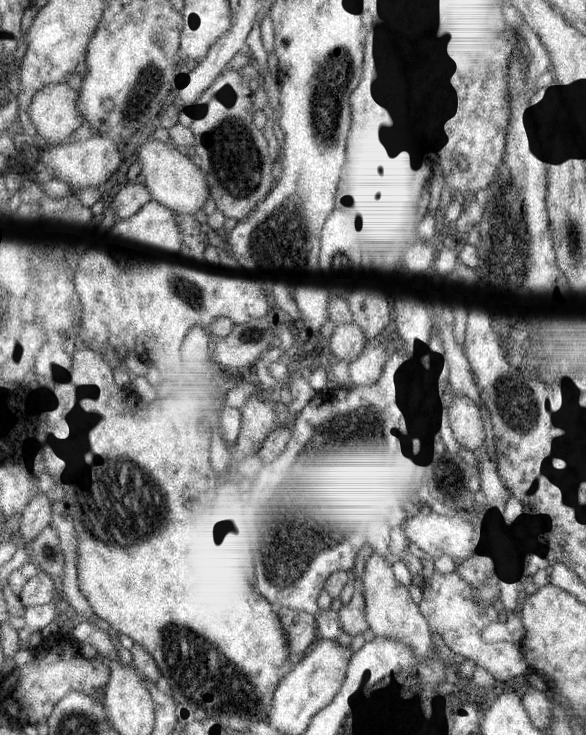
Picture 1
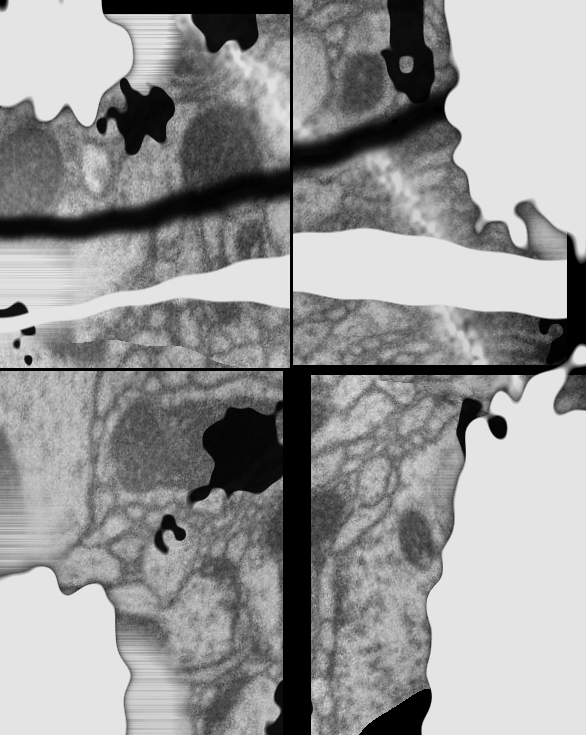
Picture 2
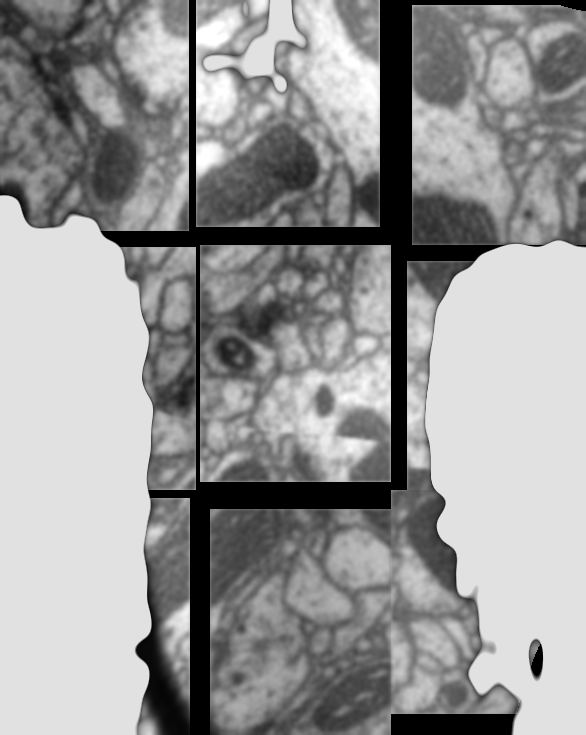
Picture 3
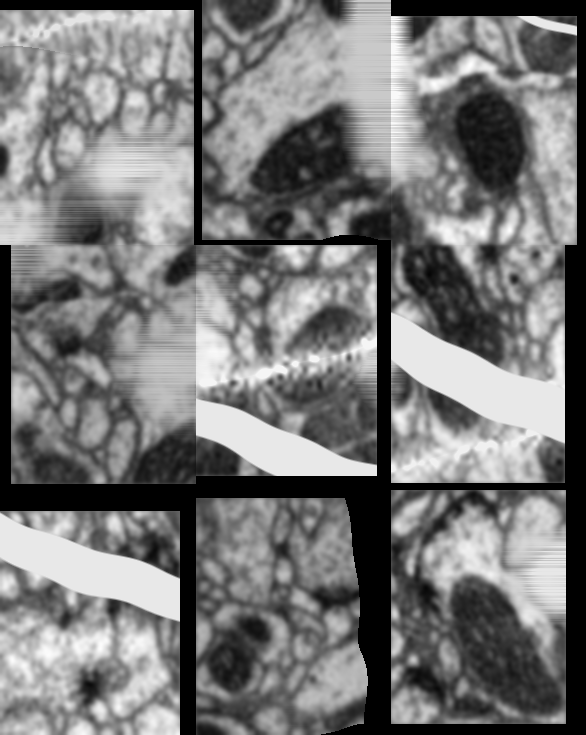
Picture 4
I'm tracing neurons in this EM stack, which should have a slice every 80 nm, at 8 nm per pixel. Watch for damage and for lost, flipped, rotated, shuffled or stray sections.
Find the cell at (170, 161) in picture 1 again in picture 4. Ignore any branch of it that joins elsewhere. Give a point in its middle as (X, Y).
(545, 303)

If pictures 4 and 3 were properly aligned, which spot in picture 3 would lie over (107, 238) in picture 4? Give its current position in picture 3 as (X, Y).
(149, 155)

